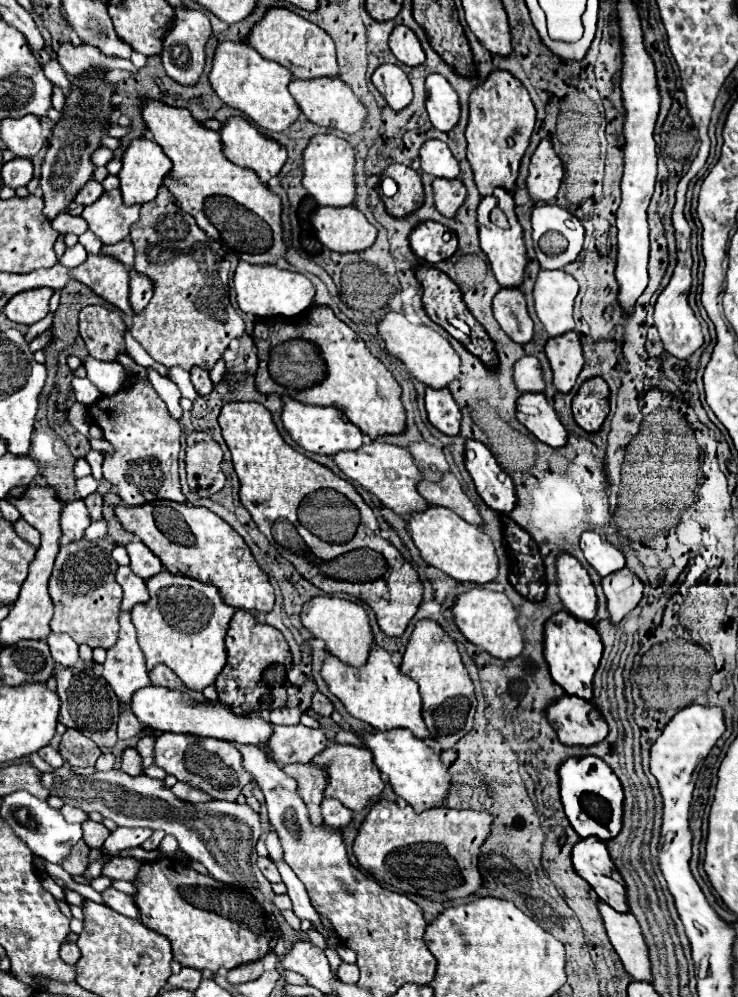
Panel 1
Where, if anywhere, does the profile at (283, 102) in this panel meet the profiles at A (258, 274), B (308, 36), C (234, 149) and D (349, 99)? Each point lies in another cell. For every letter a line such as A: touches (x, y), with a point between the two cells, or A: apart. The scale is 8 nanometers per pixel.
A: apart
B: touches (269, 59)
C: touches (250, 120)
D: touches (293, 98)

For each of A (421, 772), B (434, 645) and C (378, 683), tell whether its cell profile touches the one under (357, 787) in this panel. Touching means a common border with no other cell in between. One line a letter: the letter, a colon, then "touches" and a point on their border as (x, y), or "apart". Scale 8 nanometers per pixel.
A: touches (372, 758)
B: apart
C: apart

